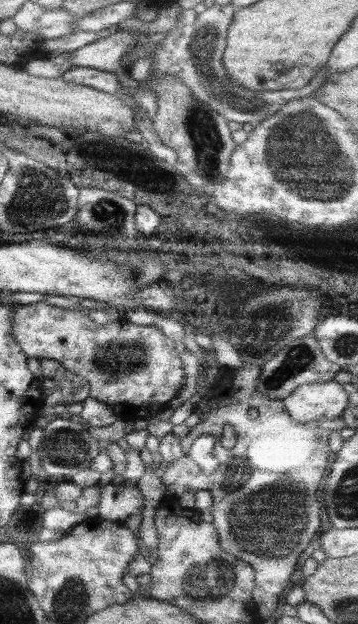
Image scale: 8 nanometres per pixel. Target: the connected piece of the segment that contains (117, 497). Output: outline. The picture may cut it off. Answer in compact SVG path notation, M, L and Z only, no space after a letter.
M109 483L100 491L100 498L96 503L97 516L104 521L124 523L127 518L141 510L142 503L143 496L134 484Z

